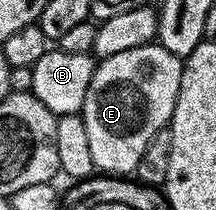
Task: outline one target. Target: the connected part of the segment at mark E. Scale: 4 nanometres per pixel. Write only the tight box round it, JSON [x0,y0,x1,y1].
[80,44,183,176]

